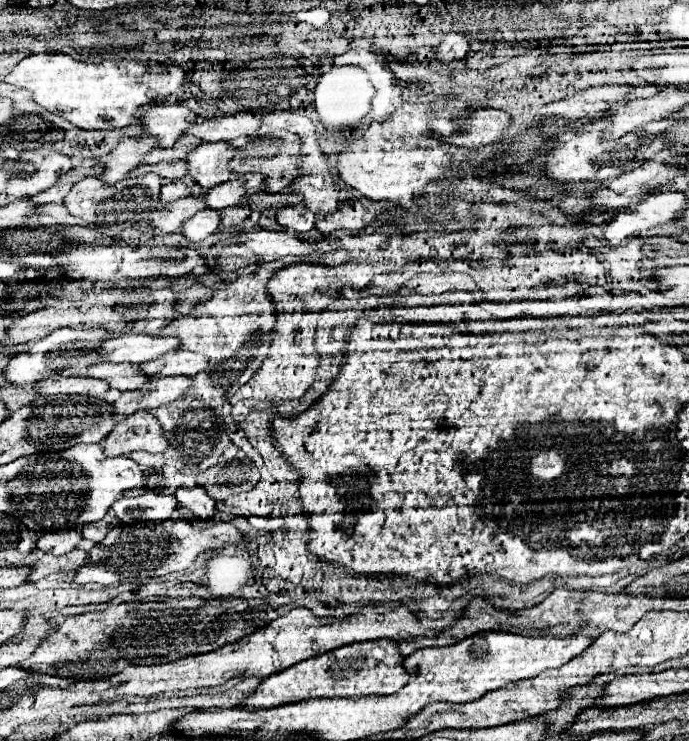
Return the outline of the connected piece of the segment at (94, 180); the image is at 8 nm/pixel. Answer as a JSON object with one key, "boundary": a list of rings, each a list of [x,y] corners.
{"boundary":[[[154,173],[140,177],[126,177],[116,185],[108,187],[98,177],[86,177],[76,183],[70,193],[64,197],[64,205],[70,215],[84,219],[88,225],[112,225],[112,223],[138,223],[148,217],[150,211],[160,207],[160,187],[162,179]]]}

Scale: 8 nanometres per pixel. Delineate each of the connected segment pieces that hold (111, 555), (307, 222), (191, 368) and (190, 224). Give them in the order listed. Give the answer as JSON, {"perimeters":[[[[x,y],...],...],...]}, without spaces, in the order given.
{"perimeters":[[[[158,521],[150,525],[134,527],[114,527],[100,543],[88,551],[88,563],[76,571],[74,581],[80,585],[86,583],[124,583],[134,577],[162,577],[166,573],[184,571],[202,551],[222,549],[228,545],[244,543],[242,533],[224,521]]],[[[304,205],[284,207],[276,213],[276,221],[286,229],[294,229],[294,231],[302,233],[302,231],[310,231],[314,227],[314,213],[308,211]]],[[[174,351],[174,353],[168,353],[168,355],[162,355],[158,359],[142,363],[140,369],[144,373],[148,373],[150,379],[158,379],[158,377],[166,377],[166,375],[192,377],[192,375],[196,375],[200,371],[206,371],[208,369],[208,361],[200,353]]],[[[202,209],[198,211],[194,217],[190,217],[184,225],[182,225],[182,235],[192,241],[192,243],[200,243],[204,241],[208,235],[212,235],[216,231],[220,223],[220,215],[214,209]]]]}

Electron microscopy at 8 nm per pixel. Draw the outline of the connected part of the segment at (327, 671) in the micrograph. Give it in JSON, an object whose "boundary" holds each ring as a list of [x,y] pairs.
{"boundary":[[[388,639],[378,641],[364,641],[364,643],[352,643],[344,645],[340,649],[334,649],[330,653],[324,653],[322,657],[312,657],[310,661],[300,661],[298,665],[292,665],[290,669],[284,669],[282,673],[276,673],[274,677],[266,677],[254,691],[248,695],[242,703],[236,707],[246,711],[262,711],[262,709],[274,709],[286,703],[296,703],[306,697],[348,697],[348,695],[392,695],[408,681],[408,673],[402,667],[402,655],[398,653],[398,645]]]}

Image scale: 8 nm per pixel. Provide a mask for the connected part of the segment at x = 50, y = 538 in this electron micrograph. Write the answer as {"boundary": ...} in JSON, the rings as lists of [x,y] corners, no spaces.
{"boundary":[[[70,529],[70,531],[62,531],[62,533],[44,533],[36,547],[42,549],[44,553],[52,553],[52,555],[64,555],[68,551],[72,551],[76,547],[76,543],[82,539],[80,529]]]}

